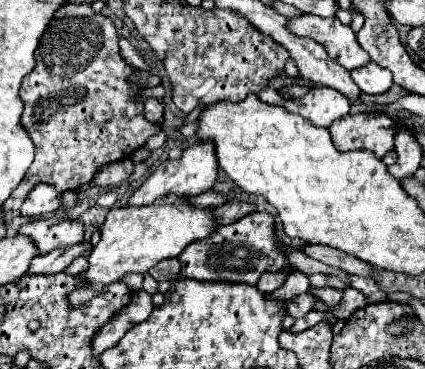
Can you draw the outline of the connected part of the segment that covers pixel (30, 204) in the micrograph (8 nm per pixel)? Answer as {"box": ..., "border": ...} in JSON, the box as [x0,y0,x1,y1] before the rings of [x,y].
{"box":[20,184,60,218],"border":[[[38,184],[30,190],[28,198],[24,200],[20,214],[36,218],[46,212],[54,212],[58,208],[60,208],[60,192],[56,192],[56,188],[50,184]]]}

